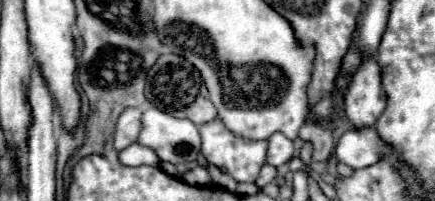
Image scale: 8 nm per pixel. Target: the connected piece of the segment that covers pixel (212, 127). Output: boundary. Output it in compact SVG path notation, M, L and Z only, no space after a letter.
M213 120L213 124L203 124L201 132L201 152L209 164L219 166L237 182L255 182L261 166L265 164L267 142L247 142L239 136L233 136L221 120Z

